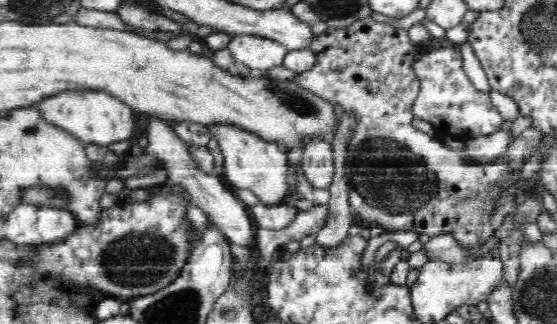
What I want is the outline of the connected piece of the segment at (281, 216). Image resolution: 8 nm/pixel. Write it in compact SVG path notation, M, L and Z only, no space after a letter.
M259 201L248 207L248 212L255 225L276 231L286 227L300 210L296 205L290 207L280 203L268 206Z

